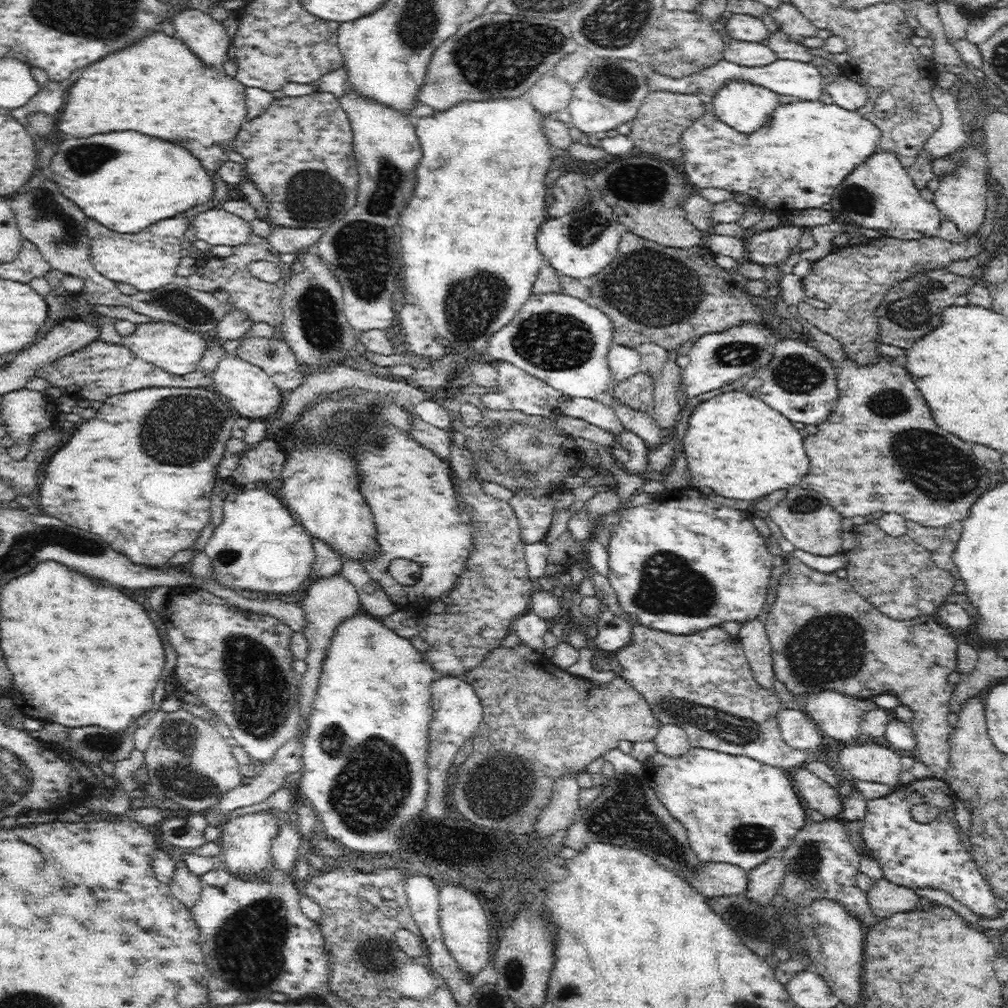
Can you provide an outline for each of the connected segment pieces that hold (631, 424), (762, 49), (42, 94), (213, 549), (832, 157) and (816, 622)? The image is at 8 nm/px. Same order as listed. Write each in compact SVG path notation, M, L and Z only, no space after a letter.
M609 388L608 392L612 398L612 409L616 413L616 416L622 421L625 430L636 434L646 443L648 448L658 447L660 445L660 430L662 427L654 420L652 413L638 412L633 408L628 408L623 404L620 404L612 395L612 389Z
M731 39L727 41L722 59L742 66L756 68L776 62L778 57L768 46L759 42Z
M49 80L49 82L42 87L39 87L38 94L21 108L12 110L12 116L22 122L28 124L30 116L34 114L44 113L48 116L54 116L64 106L66 102L66 88L60 86L58 82Z
M232 486L232 492L223 500L223 514L222 524L214 530L203 551L212 559L213 576L221 586L235 591L258 592L264 596L274 595L275 598L276 595L292 594L310 577L315 561L312 537L292 518L284 501L263 489Z
M826 98L816 101L799 100L797 102L792 102L792 104L778 106L774 115L768 120L768 123L764 124L762 128L758 128L756 132L752 132L752 134L742 134L720 121L716 115L707 113L703 118L700 118L696 123L692 124L690 128L686 128L686 130L682 132L681 141L682 149L684 149L684 156L682 157L685 162L684 172L686 173L686 178L688 178L688 182L696 190L710 187L726 189L736 194L739 198L744 198L749 204L758 204L763 211L767 209L774 210L774 208L776 208L778 212L786 212L786 210L794 209L820 208L824 206L824 204L831 202L835 189L845 182L846 178L852 174L856 167L866 162L874 152L878 151L876 150L876 146L880 137L880 129L873 122L860 117L856 111L848 111L840 108L840 106L833 104Z
M792 554L785 556L785 563L788 564L788 574L780 577L776 599L763 617L771 642L775 679L783 682L798 699L820 690L834 690L860 699L871 699L882 693L897 696L901 704L912 711L908 725L917 740L918 760L928 767L932 776L943 779L950 760L949 736L955 729L946 719L950 713L953 689L953 685L948 683L948 676L958 666L957 644L952 634L939 625L938 620L934 622L930 615L908 620L894 620L886 616L856 593L847 577L840 578L834 573L808 568Z

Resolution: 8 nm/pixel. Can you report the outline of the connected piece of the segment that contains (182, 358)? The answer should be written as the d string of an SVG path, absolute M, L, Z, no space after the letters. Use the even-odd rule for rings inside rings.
M162 321L138 324L132 334L124 336L122 342L132 353L142 357L146 362L163 368L166 372L182 376L197 370L209 339L200 333Z

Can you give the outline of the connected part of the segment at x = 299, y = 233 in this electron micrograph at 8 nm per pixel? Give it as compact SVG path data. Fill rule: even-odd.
M272 225L267 239L278 254L290 252L300 255L304 249L317 244L322 233L323 230L319 228L284 228Z

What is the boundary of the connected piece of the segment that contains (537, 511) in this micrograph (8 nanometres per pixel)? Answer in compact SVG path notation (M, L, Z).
M514 492L508 501L518 518L522 543L526 546L543 541L551 526L554 501L549 494Z

